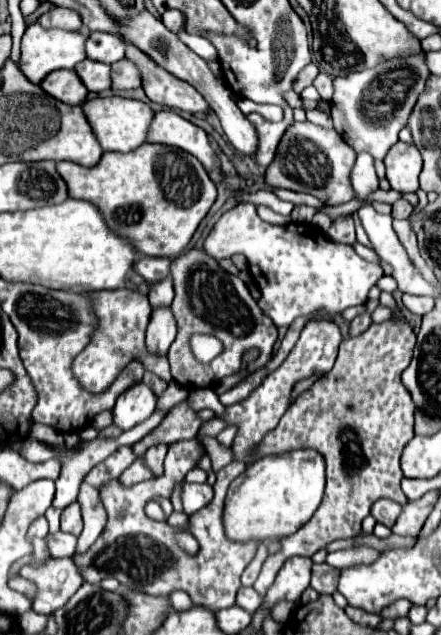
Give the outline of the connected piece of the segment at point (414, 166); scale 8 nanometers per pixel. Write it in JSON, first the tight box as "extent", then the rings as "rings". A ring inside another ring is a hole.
{"extent":[384,143,422,193],"rings":[[[394,143],[384,157],[386,179],[390,187],[400,193],[418,191],[418,175],[422,171],[422,157],[414,145]]]}

